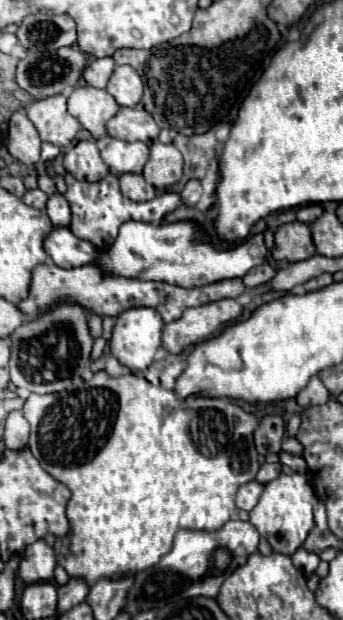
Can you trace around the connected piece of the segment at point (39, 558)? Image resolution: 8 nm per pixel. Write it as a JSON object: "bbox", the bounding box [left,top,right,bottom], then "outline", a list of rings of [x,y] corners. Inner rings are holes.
{"bbox":[19,539,55,583],"outline":[[[43,539],[35,541],[25,549],[21,561],[19,561],[19,577],[25,583],[39,583],[39,581],[51,581],[53,569],[55,569],[55,551],[49,547]]]}

